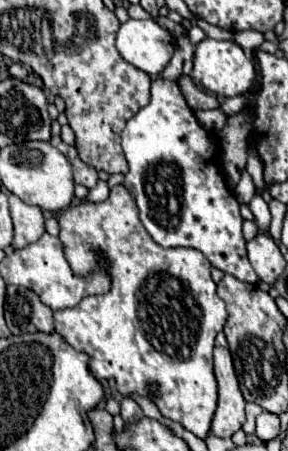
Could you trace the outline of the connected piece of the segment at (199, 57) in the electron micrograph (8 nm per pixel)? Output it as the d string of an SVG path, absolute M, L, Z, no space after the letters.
M205 38L195 46L195 58L193 58L193 80L205 90L215 96L239 96L245 94L253 82L255 82L255 64L251 58L245 56L241 46L235 42L225 40L211 40Z

